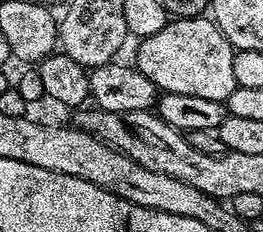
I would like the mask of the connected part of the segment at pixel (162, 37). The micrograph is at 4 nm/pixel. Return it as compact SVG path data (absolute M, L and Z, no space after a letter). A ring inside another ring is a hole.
M208 16L170 20L163 31L142 37L136 44L135 68L147 75L147 79L151 79L151 83L155 83L161 93L199 95L203 99L228 102L231 91L237 89L233 44Z

